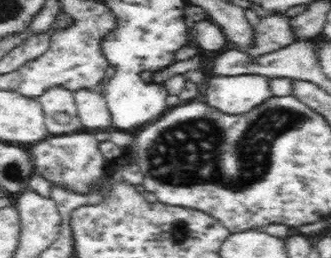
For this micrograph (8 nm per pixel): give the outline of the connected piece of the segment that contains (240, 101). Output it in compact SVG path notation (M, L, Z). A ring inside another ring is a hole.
M210 74L206 83L206 102L232 115L249 112L274 97L267 76L219 77Z

